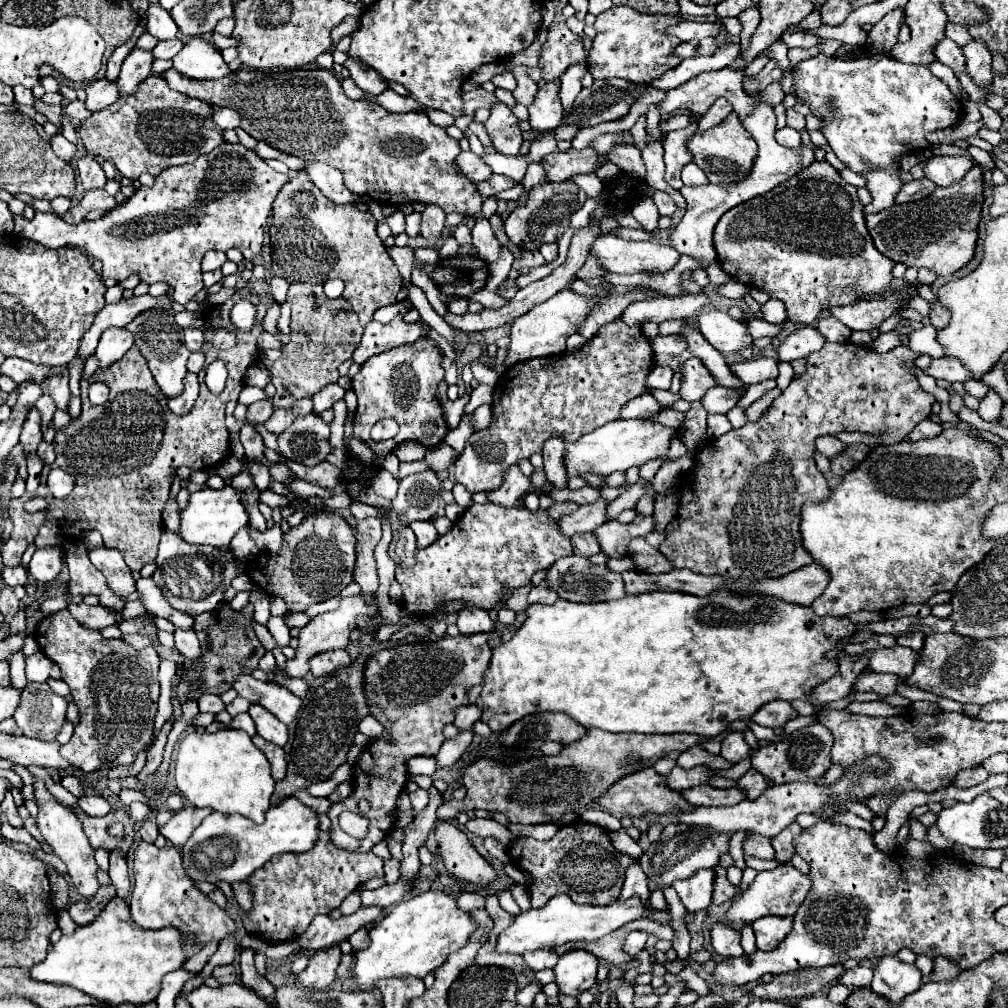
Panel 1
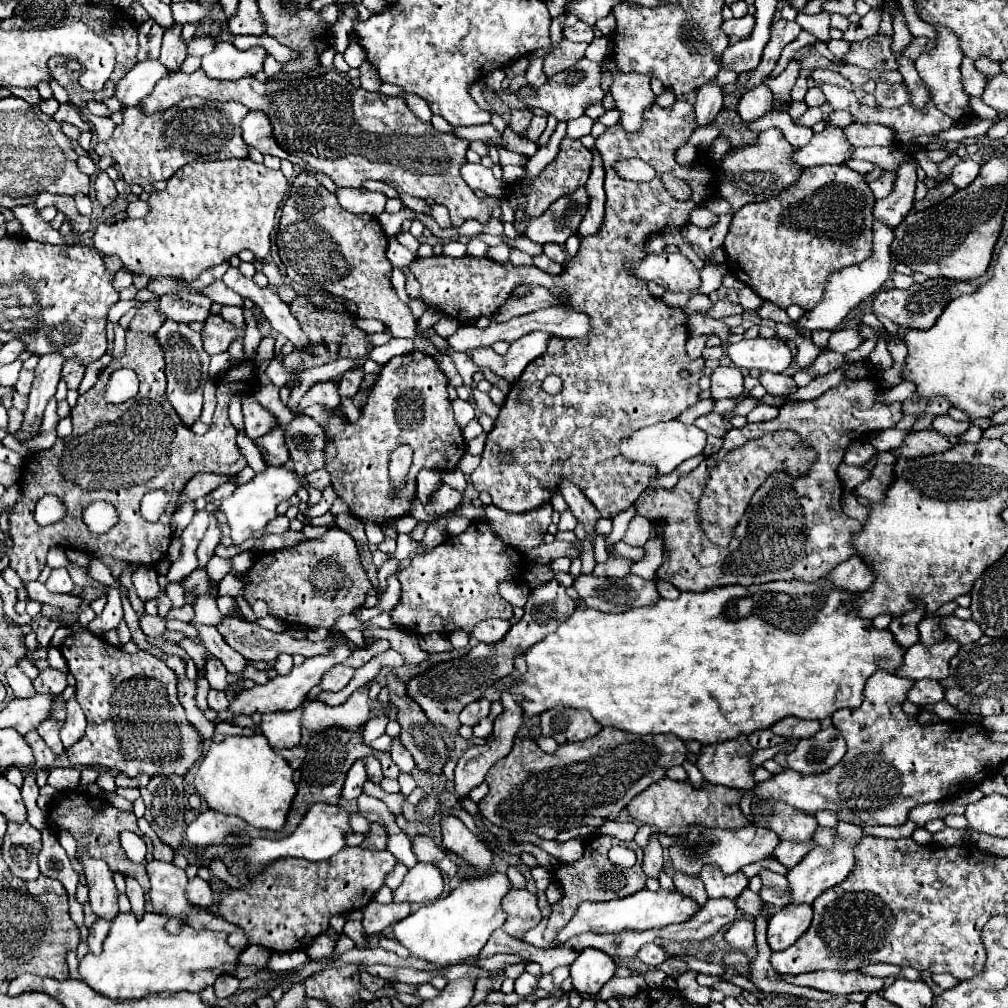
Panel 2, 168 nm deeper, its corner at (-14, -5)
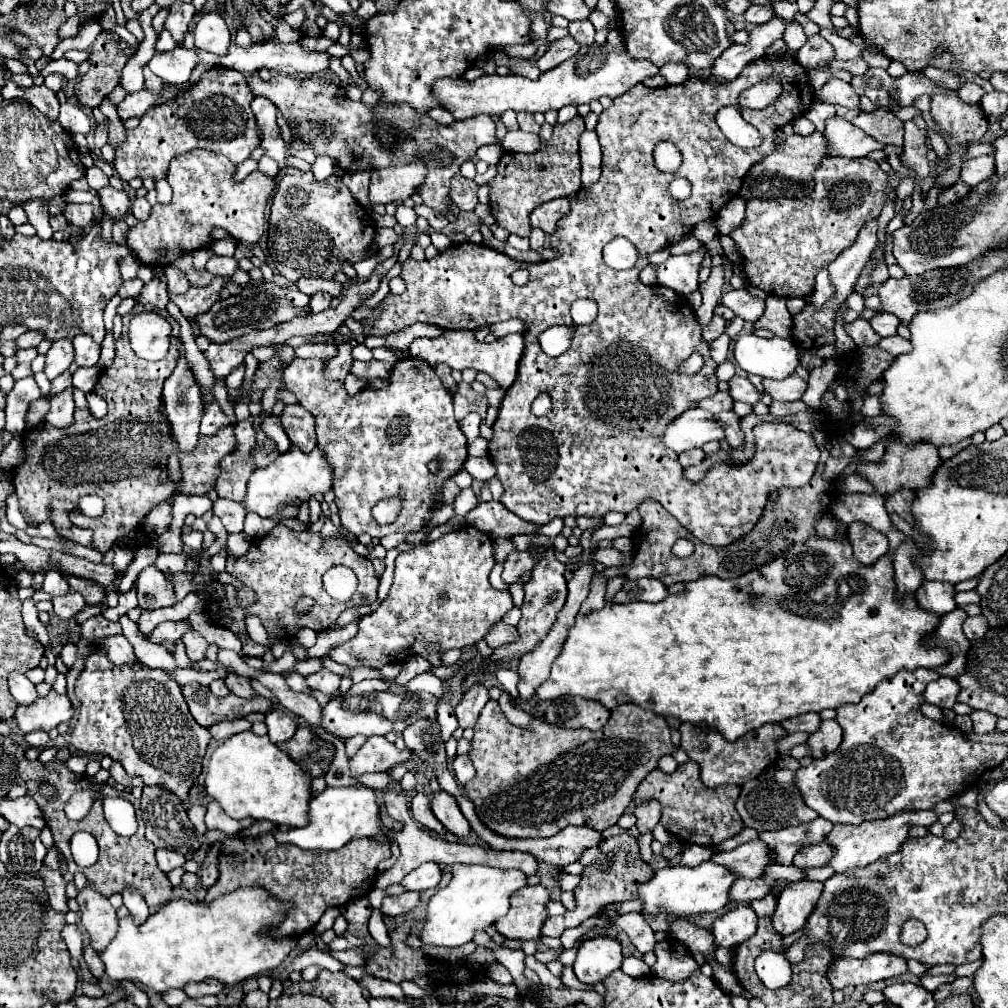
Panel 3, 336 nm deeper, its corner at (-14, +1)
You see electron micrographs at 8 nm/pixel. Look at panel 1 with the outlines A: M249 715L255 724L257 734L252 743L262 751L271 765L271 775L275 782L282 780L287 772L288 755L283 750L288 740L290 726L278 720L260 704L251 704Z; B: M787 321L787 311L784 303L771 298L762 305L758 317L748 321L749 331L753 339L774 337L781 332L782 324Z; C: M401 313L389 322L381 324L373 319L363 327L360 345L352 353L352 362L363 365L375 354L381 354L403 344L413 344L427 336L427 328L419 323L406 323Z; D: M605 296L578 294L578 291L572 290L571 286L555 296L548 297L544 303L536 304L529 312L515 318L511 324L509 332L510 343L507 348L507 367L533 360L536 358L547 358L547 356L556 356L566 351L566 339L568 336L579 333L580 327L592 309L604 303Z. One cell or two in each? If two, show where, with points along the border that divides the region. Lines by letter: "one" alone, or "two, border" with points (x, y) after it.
A: two, border (257, 734), (270, 741), (282, 747)
B: two, border (758, 316), (770, 322), (781, 326)
C: one
D: one

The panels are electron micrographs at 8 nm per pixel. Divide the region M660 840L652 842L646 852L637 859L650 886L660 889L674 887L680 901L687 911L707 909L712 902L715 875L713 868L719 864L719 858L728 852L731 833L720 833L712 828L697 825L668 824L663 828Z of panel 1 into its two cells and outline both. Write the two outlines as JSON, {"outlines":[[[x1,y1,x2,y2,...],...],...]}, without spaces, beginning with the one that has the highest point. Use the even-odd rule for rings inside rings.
{"outlines":[[[677,823,668,824,663,829,660,840,652,842,648,850,637,859,650,886,664,889,672,886,677,880,686,880,701,869,713,869,719,864,719,858,728,852,731,833,720,833,713,831,712,828]],[[701,869,686,880,672,883,687,911,707,909,712,902,715,875,713,869]]]}

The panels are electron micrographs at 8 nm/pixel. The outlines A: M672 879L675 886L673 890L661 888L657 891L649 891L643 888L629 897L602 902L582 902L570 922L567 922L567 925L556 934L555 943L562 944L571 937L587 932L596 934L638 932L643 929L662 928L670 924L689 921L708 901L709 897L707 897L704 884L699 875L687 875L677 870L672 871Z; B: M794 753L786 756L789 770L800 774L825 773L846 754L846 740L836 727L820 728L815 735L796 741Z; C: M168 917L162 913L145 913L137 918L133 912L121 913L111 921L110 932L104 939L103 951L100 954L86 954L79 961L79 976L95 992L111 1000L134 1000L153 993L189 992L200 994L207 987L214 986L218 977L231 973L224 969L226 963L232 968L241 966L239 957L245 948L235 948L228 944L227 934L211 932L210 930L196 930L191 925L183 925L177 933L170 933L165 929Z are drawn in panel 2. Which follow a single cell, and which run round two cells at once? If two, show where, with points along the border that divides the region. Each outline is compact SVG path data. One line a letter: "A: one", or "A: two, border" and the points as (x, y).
A: two, border (675, 888), (691, 896), (701, 905)
B: one
C: one

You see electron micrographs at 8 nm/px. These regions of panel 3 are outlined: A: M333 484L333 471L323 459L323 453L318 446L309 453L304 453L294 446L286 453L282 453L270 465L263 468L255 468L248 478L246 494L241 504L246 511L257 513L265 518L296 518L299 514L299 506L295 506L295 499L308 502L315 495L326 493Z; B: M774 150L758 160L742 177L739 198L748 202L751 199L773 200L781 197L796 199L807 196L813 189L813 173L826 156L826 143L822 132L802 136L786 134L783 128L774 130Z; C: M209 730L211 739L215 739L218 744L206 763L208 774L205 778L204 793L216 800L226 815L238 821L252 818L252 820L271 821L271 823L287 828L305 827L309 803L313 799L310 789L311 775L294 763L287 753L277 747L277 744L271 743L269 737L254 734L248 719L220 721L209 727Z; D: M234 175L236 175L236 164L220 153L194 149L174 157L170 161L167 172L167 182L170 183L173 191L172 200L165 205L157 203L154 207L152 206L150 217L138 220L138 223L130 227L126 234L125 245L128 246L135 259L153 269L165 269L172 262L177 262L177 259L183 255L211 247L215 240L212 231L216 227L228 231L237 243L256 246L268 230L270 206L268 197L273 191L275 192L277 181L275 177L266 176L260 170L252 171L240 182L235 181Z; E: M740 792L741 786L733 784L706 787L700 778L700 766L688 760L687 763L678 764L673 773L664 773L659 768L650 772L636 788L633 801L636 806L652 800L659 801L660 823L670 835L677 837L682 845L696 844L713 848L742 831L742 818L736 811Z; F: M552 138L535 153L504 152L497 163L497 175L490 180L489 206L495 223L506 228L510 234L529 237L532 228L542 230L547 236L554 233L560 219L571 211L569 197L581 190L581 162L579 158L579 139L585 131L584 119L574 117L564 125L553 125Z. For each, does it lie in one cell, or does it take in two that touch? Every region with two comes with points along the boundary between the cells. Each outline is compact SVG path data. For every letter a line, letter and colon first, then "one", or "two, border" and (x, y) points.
A: one
B: one
C: two, border (250, 730), (235, 732), (218, 743)
D: one
E: one
F: two, border (568, 198), (560, 196), (541, 202), (529, 214), (529, 222), (533, 227)

